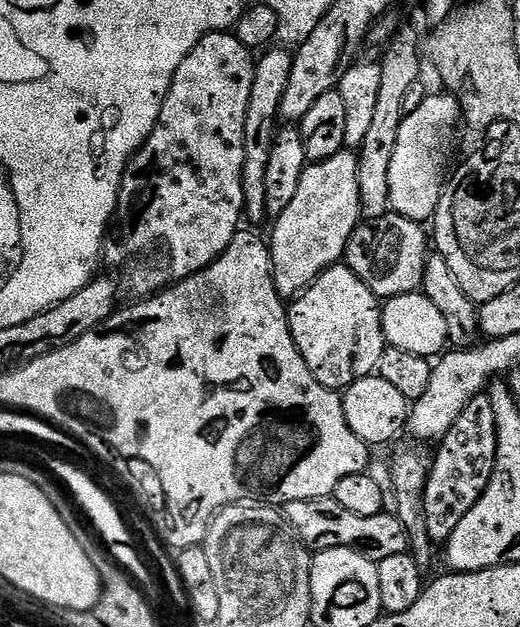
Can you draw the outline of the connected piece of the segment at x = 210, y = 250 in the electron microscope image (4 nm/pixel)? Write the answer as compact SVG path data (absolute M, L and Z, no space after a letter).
M214 31L212 35L207 35L196 45L189 53L189 57L185 57L185 61L181 61L181 69L177 69L177 73L173 77L173 85L169 89L169 93L163 102L161 109L161 117L157 121L157 125L153 129L153 133L147 140L143 142L143 147L136 155L131 156L128 163L123 180L121 181L121 189L119 190L119 204L115 210L115 218L113 226L110 228L109 234L103 240L102 258L111 267L119 267L122 263L127 263L130 259L135 259L138 255L143 255L146 251L151 251L154 247L163 246L167 250L167 271L172 275L172 280L178 281L188 279L189 276L197 274L198 271L204 271L214 259L221 257L221 253L225 253L225 249L229 245L229 241L233 241L235 234L241 230L241 223L245 215L243 205L243 166L245 165L245 117L249 113L249 93L253 93L253 77L255 76L256 56L248 47L241 45L241 41L234 33L225 31Z

